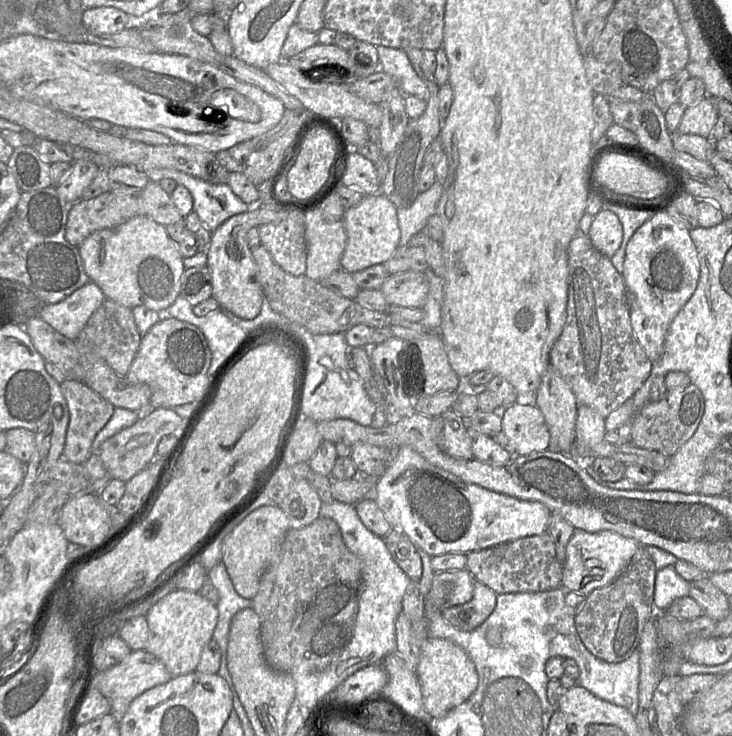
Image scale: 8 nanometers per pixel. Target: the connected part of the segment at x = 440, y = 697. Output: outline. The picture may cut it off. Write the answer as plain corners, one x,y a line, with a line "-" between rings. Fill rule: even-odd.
429,637
421,646
416,673
419,678
425,710
433,719
439,719
459,706
475,692
478,673
466,651
454,642

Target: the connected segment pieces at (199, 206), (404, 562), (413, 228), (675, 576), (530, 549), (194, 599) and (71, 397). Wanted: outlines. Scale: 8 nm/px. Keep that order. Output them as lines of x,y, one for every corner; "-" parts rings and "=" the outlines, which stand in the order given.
152,168
144,172
149,181
170,178
184,186
193,199
193,209
205,228
214,232
228,218
247,212
251,206
237,197
227,183
213,184
187,173
168,168
=
393,529
384,537
386,546
398,566
413,582
422,576
422,561
411,539
399,529
=
436,180
430,189
420,192
409,207
397,209
399,246
409,246
410,238
424,229
430,216
437,214
442,191
443,185
=
674,565
666,566
656,572
654,608
665,611
676,598
689,594
690,583
675,570
=
548,531
523,538
518,538
486,549
467,554
466,569
475,580
485,584
496,594
513,592
542,592
562,586
562,564
556,556
555,544
=
174,590
146,615
149,636
145,650
156,656
172,676
195,671
204,646
212,639
218,620
216,606
198,592
=
66,379
60,387
67,401
70,415
62,459
75,464
83,464
91,454
95,436
110,420
115,407
82,381

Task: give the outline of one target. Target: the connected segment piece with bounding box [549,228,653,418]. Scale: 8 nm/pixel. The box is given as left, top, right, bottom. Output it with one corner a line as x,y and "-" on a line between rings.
579,228
572,238
568,248
568,299
567,299
567,318
560,337
554,343
550,354
549,363
571,387
578,406
588,406
606,418
612,411
617,409
626,400
631,399
634,393
643,385
651,373
653,362
647,357
644,349
640,345
632,328
629,316
629,294
622,274
618,273
613,266
610,258
600,253
591,243
589,237

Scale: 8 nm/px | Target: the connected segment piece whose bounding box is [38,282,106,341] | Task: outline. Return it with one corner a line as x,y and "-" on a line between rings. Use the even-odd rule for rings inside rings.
88,282
56,304
44,305
38,317
66,338
76,340
93,312
106,300
101,289

